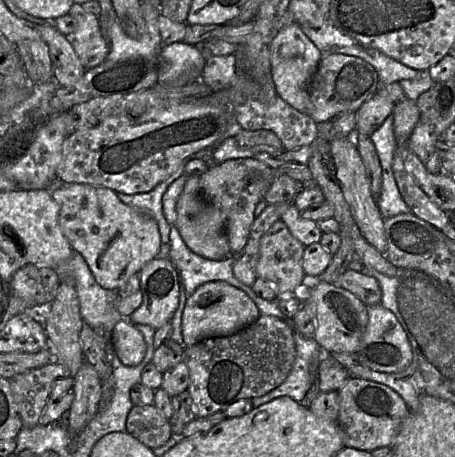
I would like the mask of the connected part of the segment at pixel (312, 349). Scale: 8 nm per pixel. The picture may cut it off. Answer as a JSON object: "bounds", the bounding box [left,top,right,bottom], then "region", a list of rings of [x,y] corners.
{"bounds":[251,330,330,408],"region":[[[294,330],[296,358],[286,379],[270,392],[251,399],[254,408],[268,403],[278,397],[288,396],[302,403],[312,384],[317,381],[318,367],[321,361],[330,355],[315,340],[306,338]]]}

